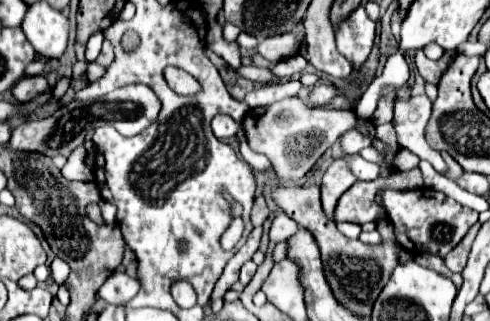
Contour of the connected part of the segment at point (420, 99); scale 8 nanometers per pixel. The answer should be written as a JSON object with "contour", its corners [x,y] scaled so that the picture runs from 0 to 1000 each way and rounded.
{"contour":[[[869,296],[837,302],[833,315],[808,308],[808,327],[804,327],[808,427],[812,427],[812,452],[820,464],[833,464],[833,470],[849,477],[857,495],[878,502],[894,539],[910,545],[914,520],[910,520],[906,495],[898,489],[894,470],[886,470],[865,439],[865,396],[878,371],[878,340],[882,340],[882,315]]]}

